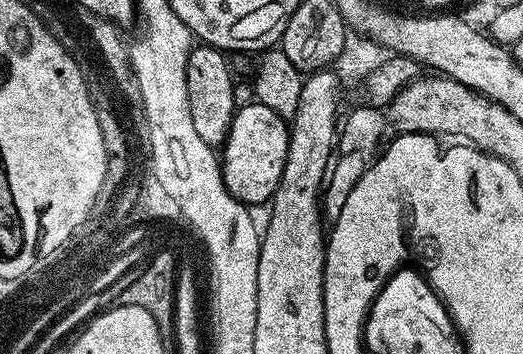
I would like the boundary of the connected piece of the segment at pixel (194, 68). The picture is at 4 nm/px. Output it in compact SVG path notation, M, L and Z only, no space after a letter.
M200 43L190 51L190 59L186 63L186 95L190 99L190 120L194 123L196 134L213 147L223 146L232 126L232 116L238 108L232 69L224 57L227 56L221 50Z

